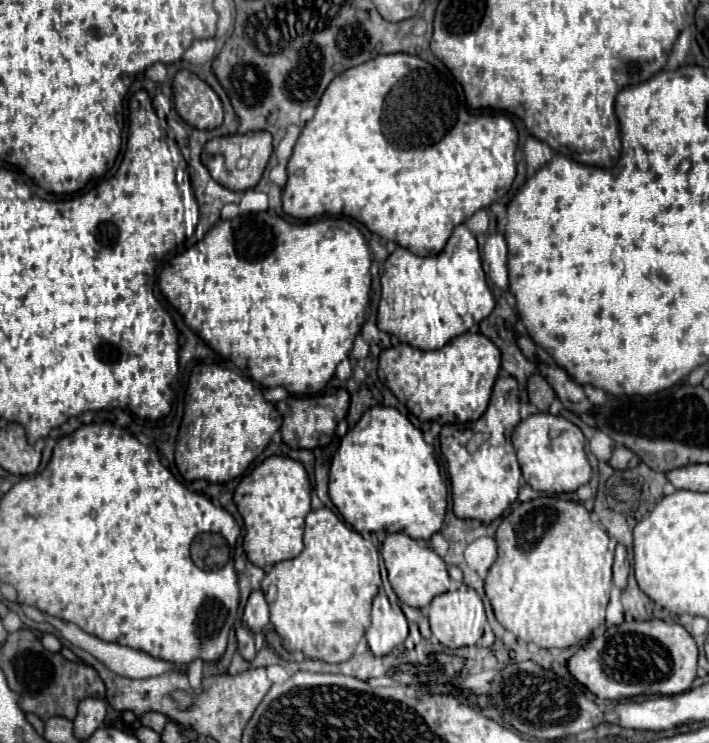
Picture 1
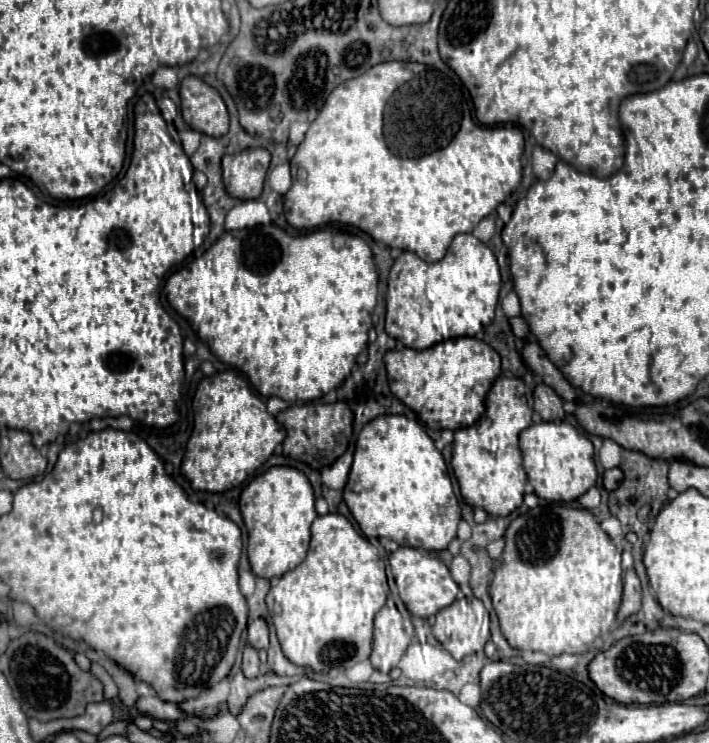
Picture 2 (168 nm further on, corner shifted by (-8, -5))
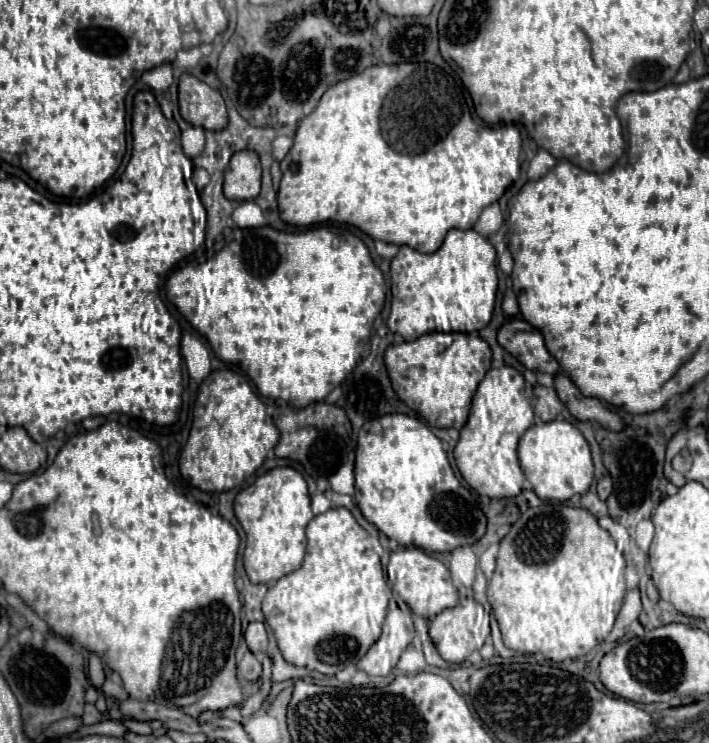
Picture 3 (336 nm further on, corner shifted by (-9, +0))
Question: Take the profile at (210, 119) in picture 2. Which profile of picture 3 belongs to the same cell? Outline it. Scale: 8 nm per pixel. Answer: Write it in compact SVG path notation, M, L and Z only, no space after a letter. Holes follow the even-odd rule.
M191 74L179 78L179 112L185 122L205 130L223 130L227 126L227 108L219 90Z

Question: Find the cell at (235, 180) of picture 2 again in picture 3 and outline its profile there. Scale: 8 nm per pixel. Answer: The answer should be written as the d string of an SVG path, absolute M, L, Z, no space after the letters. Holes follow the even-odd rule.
M251 150L233 154L229 168L225 170L223 194L229 200L253 200L261 190L261 166L259 156Z

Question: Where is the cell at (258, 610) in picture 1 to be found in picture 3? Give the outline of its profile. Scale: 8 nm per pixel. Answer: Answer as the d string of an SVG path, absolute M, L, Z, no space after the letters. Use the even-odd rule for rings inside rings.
M251 622L245 630L245 642L253 654L261 654L267 650L267 630L261 622Z

